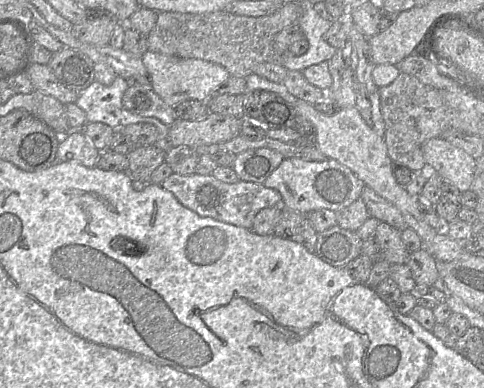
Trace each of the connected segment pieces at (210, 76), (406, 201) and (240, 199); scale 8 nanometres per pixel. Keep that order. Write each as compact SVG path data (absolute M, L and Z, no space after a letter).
M147 51L142 55L142 62L152 89L171 107L184 100L206 102L212 96L212 91L230 77L229 72L221 65L202 59L180 58Z
M302 99L295 103L296 114L309 120L316 129L316 147L328 158L338 161L352 171L363 183L373 189L379 196L393 204L402 213L406 227L413 229L422 242L422 249L430 253L430 246L437 231L422 217L418 209L417 197L409 195L405 187L395 179L384 138L377 135L363 120L358 109L338 108L334 114L326 116L318 112L313 104Z
M173 172L160 185L170 191L183 206L198 215L246 229L252 228L254 217L261 209L281 206L282 203L281 195L277 190L265 187L261 183L242 180L236 183L226 183L211 174L180 175Z

